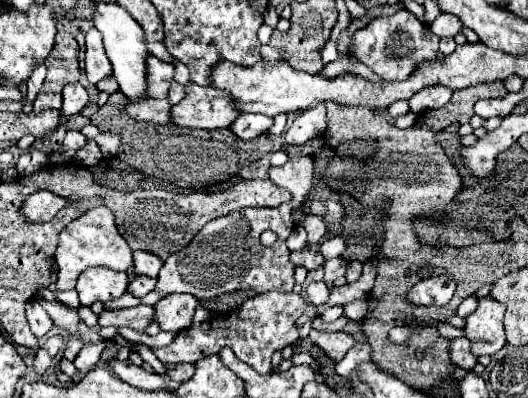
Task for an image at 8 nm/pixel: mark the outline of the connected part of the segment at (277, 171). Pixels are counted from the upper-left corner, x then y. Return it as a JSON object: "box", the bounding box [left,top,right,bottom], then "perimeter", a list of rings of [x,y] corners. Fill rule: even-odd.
{"box":[142,155,314,305],"perimeter":[[[296,155],[282,167],[270,167],[270,179],[276,185],[286,187],[292,193],[292,199],[278,207],[262,207],[262,209],[242,209],[230,215],[218,217],[206,223],[200,233],[192,239],[188,249],[180,253],[172,253],[160,269],[156,287],[142,297],[142,303],[156,305],[162,297],[170,293],[190,293],[198,299],[212,299],[224,293],[254,289],[256,293],[280,291],[290,293],[294,287],[294,267],[288,261],[288,247],[284,245],[286,237],[294,229],[292,211],[298,209],[314,183],[314,157],[312,155]],[[272,229],[278,235],[278,245],[264,247],[260,243],[260,233]]]}

